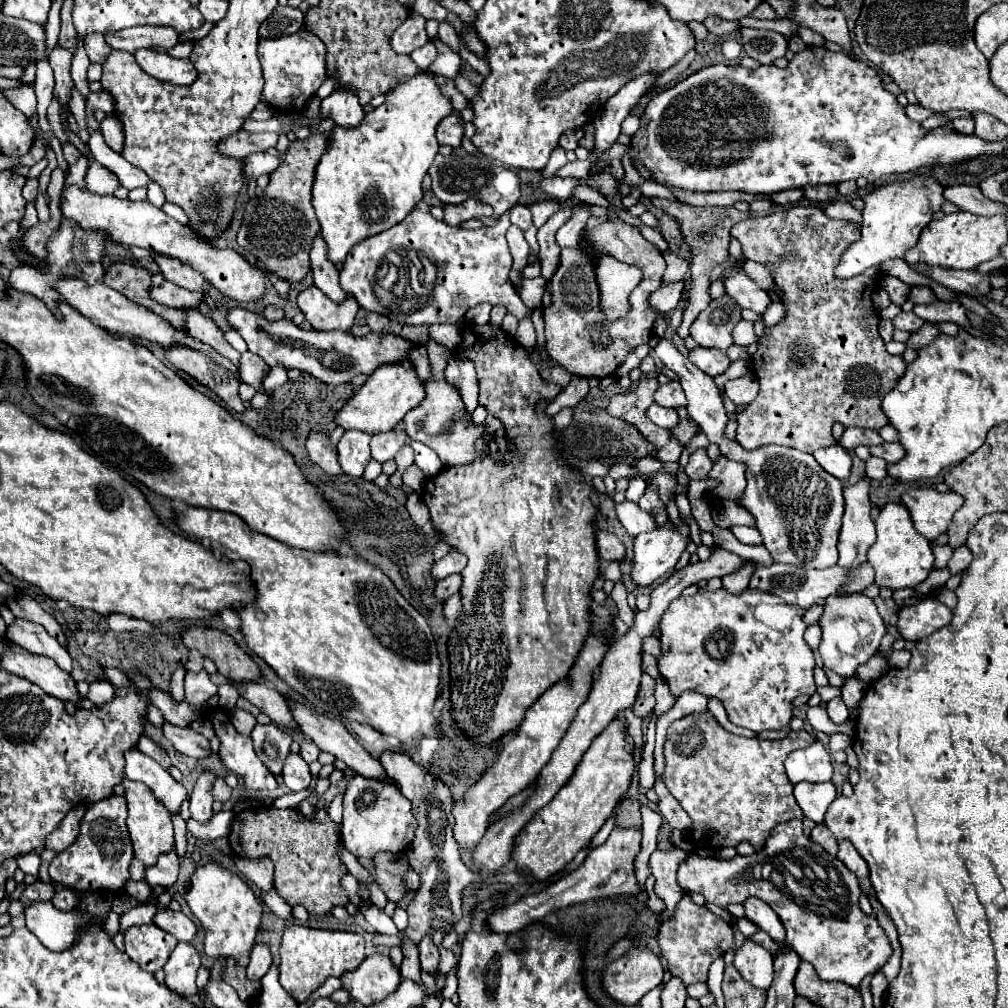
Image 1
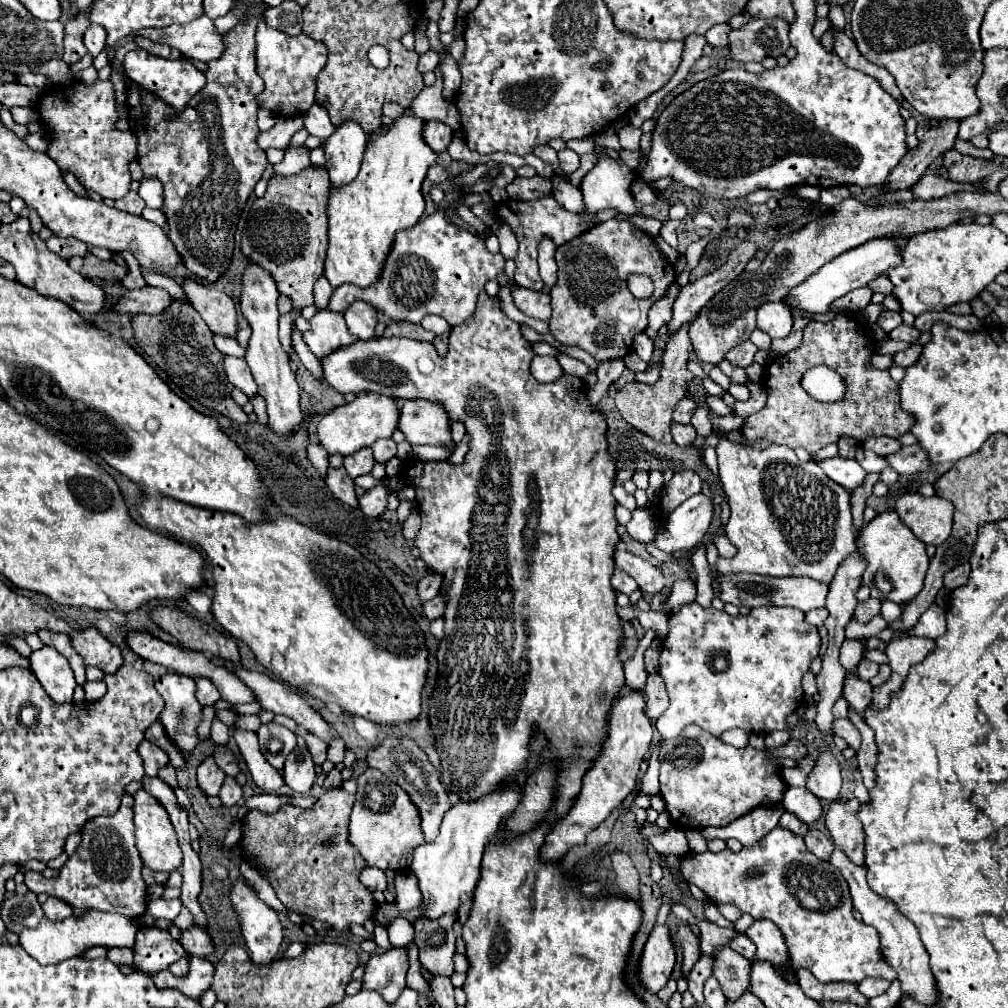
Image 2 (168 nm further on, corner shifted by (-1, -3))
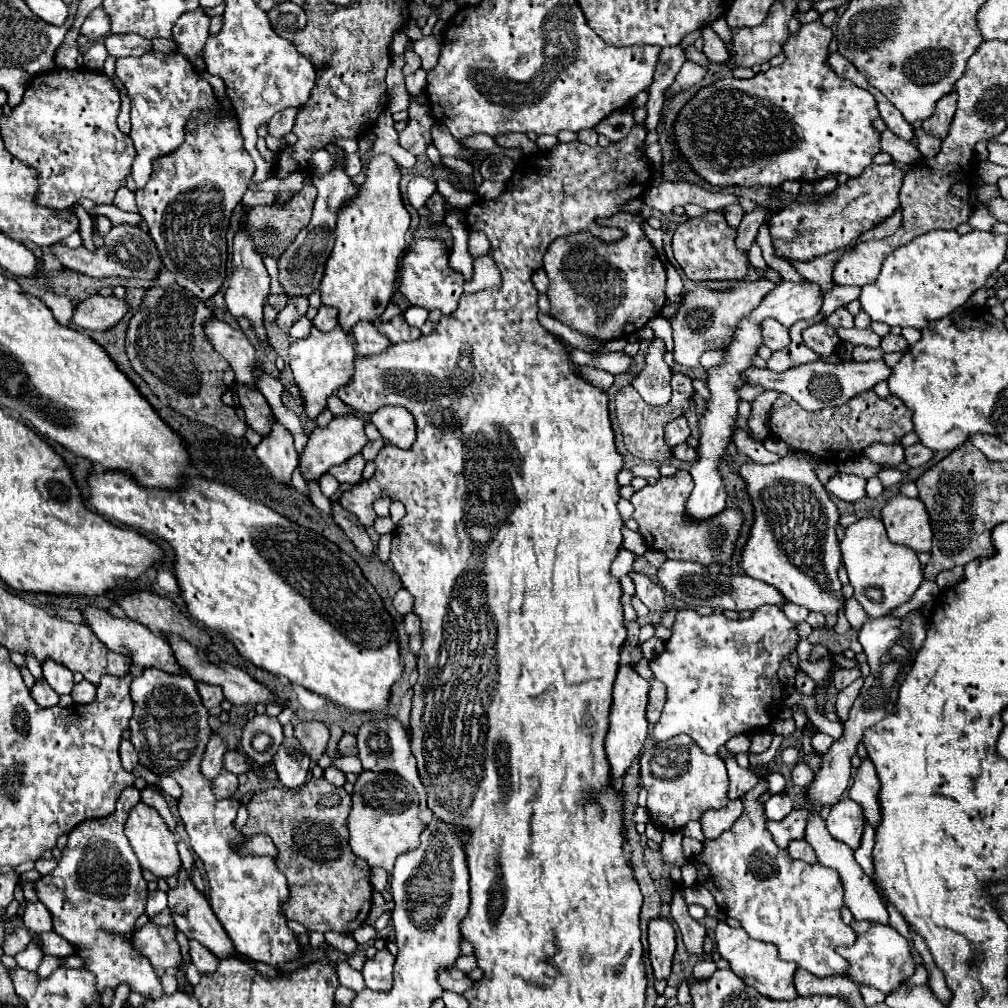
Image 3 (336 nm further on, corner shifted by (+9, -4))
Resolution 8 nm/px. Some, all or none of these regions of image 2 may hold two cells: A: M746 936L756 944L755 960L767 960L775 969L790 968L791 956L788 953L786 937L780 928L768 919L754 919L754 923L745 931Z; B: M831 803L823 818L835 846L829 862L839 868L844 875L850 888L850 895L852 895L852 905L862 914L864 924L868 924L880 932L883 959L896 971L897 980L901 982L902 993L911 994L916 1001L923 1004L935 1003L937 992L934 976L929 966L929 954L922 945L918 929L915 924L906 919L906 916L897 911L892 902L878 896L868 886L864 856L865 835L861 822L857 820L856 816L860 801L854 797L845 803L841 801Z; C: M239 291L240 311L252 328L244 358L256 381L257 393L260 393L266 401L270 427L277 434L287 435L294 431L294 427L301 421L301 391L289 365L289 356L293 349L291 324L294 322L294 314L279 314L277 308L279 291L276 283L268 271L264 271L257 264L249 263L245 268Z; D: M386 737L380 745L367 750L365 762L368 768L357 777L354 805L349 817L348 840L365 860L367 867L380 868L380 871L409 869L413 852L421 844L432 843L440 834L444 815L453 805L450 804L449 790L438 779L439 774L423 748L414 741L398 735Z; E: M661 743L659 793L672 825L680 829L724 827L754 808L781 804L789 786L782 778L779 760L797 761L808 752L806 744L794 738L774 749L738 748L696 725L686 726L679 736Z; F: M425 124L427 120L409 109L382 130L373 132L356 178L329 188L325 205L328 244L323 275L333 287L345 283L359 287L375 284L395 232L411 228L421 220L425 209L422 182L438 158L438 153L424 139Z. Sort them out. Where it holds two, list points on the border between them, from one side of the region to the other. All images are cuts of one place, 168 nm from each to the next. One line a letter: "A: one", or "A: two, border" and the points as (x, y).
A: one
B: two, border (835, 849), (838, 848), (852, 862), (864, 866)
C: two, border (281, 315), (278, 318), (278, 338), (281, 347), (289, 355)
D: two, border (368, 767), (379, 769), (406, 792), (411, 804), (417, 810), (421, 831), (426, 842)
E: one
F: one

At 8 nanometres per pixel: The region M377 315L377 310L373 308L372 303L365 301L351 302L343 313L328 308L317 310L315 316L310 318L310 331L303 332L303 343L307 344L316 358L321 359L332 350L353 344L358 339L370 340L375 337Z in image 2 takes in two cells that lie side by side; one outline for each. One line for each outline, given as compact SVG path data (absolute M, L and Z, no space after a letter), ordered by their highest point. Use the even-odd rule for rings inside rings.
M365 301L351 302L343 312L348 331L360 340L370 340L375 337L377 315L372 303Z
M328 308L317 310L309 324L310 331L303 332L303 343L319 359L336 348L348 346L358 340L348 331L341 312Z

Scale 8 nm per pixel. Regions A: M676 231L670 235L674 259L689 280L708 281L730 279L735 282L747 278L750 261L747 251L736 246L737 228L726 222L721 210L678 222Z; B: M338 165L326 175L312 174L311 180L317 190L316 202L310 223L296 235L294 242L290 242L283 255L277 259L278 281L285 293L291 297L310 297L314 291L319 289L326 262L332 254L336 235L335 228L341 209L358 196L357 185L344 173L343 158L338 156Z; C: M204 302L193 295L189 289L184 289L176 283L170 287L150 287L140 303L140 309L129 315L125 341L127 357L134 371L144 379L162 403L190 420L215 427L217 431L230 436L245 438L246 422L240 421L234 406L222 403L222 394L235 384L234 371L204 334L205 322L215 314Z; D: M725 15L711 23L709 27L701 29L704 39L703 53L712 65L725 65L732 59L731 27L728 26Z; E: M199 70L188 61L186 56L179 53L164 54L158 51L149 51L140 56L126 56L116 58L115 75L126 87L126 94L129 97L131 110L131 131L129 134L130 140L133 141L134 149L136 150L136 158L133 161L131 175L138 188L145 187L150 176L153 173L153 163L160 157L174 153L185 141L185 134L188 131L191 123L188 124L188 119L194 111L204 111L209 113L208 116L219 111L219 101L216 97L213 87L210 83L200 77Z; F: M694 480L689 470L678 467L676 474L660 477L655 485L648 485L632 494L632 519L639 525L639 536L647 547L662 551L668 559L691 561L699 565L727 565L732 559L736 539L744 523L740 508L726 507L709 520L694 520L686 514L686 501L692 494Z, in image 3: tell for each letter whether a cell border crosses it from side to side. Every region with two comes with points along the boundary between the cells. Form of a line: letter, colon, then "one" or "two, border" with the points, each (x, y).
A: one
B: one
C: one
D: two, border (710, 26), (719, 38), (729, 50)
E: one
F: one

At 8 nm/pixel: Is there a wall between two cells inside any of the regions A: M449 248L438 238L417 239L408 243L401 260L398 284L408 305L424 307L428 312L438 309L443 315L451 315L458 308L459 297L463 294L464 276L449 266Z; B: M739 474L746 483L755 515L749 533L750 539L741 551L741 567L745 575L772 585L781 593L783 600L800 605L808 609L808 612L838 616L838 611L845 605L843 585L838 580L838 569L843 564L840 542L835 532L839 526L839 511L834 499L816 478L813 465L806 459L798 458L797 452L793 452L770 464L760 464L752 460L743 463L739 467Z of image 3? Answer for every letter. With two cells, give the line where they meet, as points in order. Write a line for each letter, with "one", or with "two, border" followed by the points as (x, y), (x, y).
A: one
B: one

